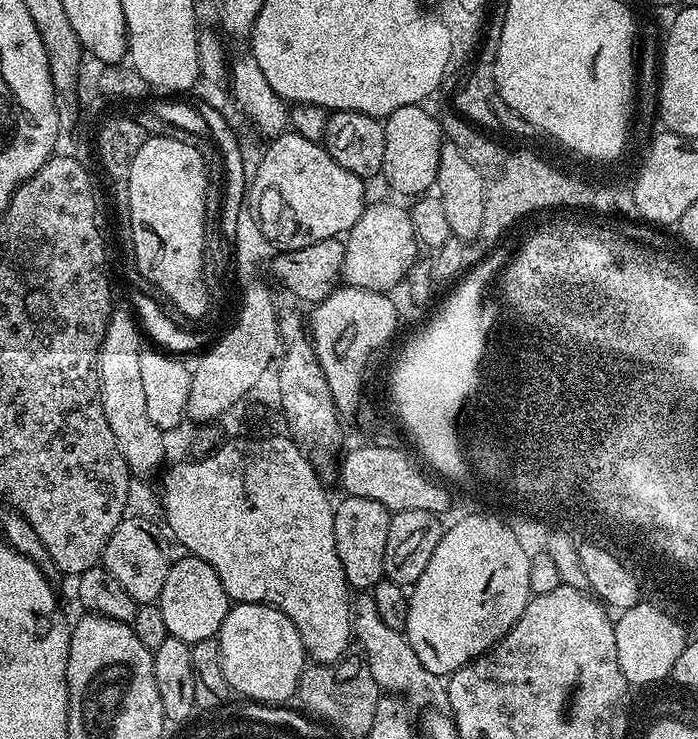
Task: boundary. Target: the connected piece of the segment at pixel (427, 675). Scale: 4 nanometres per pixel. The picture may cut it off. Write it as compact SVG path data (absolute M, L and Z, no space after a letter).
M360 594L352 600L352 635L355 643L365 652L366 663L370 674L374 674L374 682L378 682L381 691L397 695L416 712L432 709L438 716L447 719L452 717L447 683L435 676L422 662L418 662L418 654L410 646L408 637L398 630L390 630L386 622L378 614L378 606L374 606L371 594Z

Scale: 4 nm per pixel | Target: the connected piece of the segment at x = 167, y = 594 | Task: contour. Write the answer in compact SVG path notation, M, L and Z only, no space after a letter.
M187 554L181 557L181 560L172 560L158 603L162 610L162 619L166 621L168 634L191 646L203 640L213 639L219 633L230 601L226 590L222 590L222 582L218 574L214 574L214 566L210 566L210 562L202 562L202 558Z

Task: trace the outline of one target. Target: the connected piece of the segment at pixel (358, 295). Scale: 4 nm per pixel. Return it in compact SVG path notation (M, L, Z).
M338 286L321 304L315 305L310 320L310 339L316 357L330 382L330 394L341 414L360 408L360 375L364 363L396 332L398 321L390 298L383 292Z

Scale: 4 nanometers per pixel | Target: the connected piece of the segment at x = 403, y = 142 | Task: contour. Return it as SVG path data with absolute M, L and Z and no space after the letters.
M411 104L402 106L394 110L383 121L385 128L385 160L382 171L383 178L388 179L388 184L396 192L401 192L407 198L416 198L421 194L427 193L436 183L438 174L438 162L440 161L440 145L442 143L442 133L440 130L440 121L435 115L432 116L420 104Z

